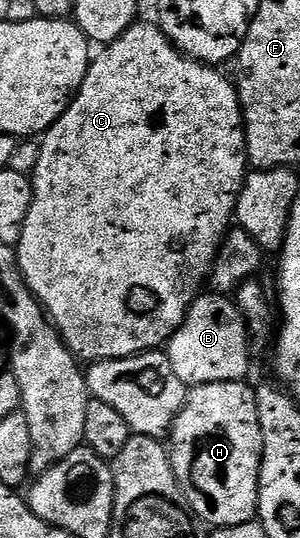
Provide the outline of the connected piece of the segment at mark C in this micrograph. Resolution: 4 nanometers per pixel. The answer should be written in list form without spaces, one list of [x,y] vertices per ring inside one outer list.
[[[135,21],[120,38],[105,44],[99,50],[102,52],[93,56],[80,89],[70,100],[70,108],[41,136],[32,176],[34,204],[28,209],[26,224],[16,245],[18,267],[31,293],[42,304],[50,322],[58,328],[58,334],[71,355],[82,361],[127,359],[169,344],[186,320],[194,300],[207,286],[210,270],[218,250],[222,248],[222,240],[235,222],[234,210],[248,174],[246,128],[242,125],[242,106],[237,87],[218,72],[221,70],[217,66],[199,63],[197,59],[182,54],[161,27],[153,22],[142,22]]]

